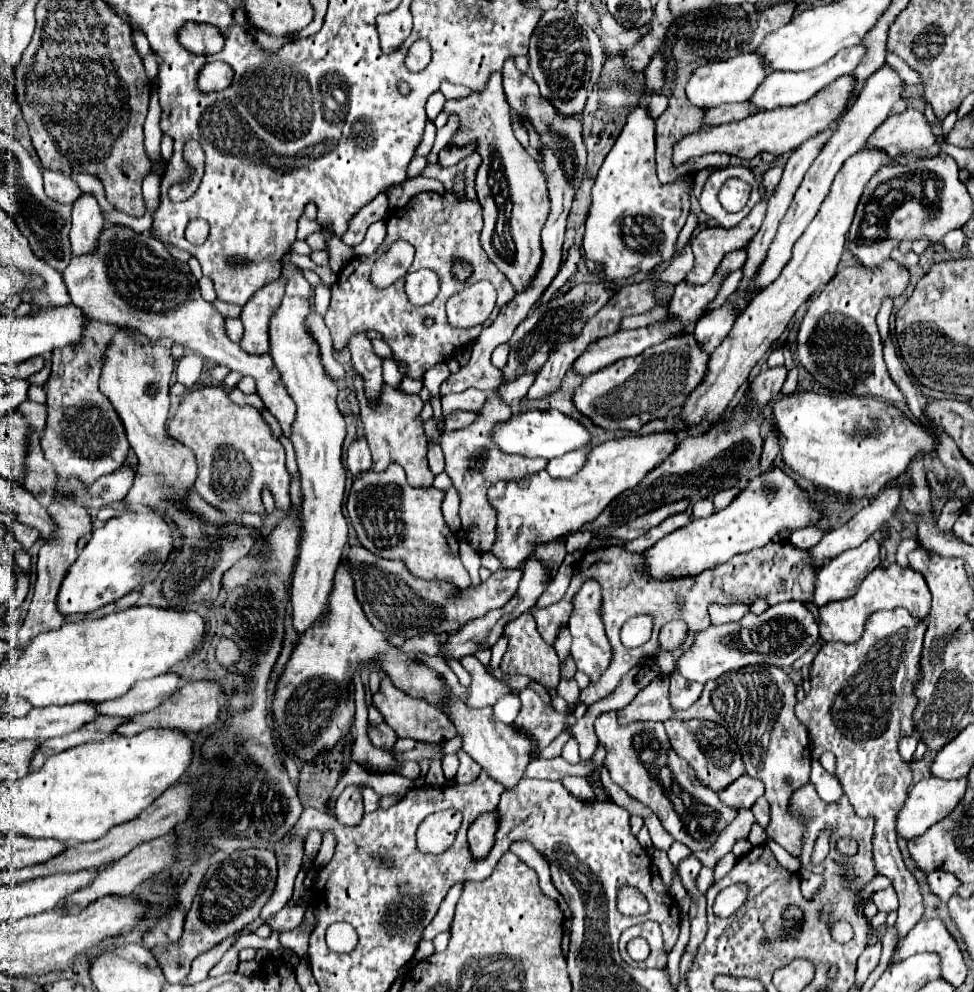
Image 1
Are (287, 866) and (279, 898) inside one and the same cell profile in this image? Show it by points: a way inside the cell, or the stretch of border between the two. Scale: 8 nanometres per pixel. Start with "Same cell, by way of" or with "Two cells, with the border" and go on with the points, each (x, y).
Same cell, by way of (289, 882)

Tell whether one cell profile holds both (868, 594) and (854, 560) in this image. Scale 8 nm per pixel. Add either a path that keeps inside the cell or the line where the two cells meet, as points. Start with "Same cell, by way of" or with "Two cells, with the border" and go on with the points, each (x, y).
Two cells, with the border (819, 607), (831, 601), (843, 600), (853, 596), (860, 589), (864, 578), (880, 565)

